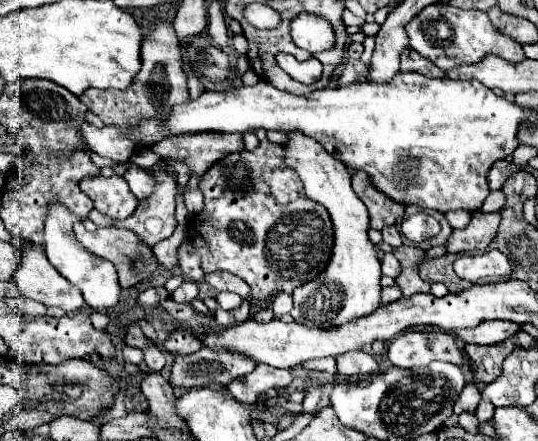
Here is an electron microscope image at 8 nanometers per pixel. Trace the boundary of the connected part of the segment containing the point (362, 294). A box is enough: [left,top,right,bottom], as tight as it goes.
[283,131,381,327]

